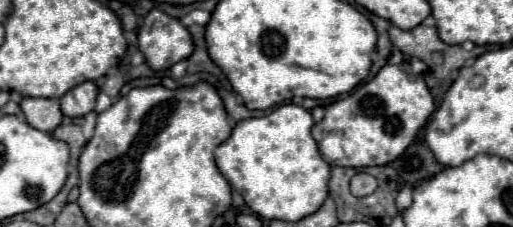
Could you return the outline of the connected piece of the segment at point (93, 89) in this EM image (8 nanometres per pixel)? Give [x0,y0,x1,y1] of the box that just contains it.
[61,81,99,117]

